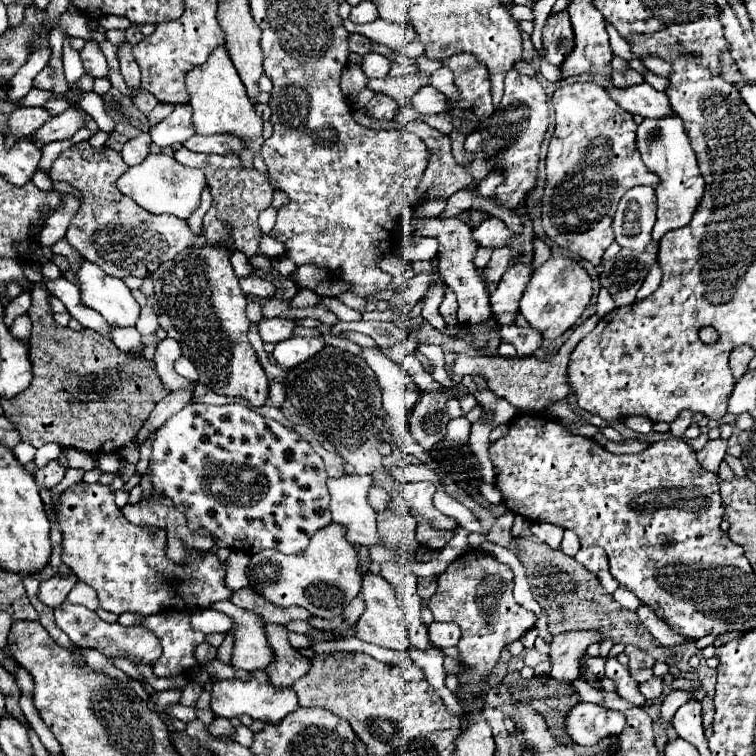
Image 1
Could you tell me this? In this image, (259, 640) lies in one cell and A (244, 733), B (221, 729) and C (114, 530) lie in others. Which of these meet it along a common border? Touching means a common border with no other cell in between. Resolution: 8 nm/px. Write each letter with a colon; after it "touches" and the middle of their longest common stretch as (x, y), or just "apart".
A: apart
B: apart
C: touches (220, 601)

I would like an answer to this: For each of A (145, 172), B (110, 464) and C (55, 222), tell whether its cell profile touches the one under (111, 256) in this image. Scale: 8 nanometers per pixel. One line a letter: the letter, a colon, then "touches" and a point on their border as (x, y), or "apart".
A: touches (140, 205)
B: apart
C: touches (72, 218)

